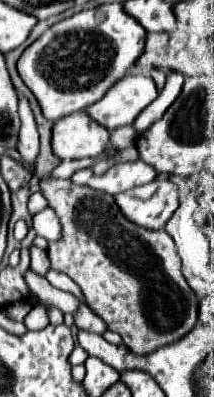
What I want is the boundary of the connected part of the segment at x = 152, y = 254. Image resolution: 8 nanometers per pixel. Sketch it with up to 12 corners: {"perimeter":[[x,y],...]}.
{"perimeter":[[40,180],[52,268],[130,352],[198,322],[166,232],[112,194]]}

